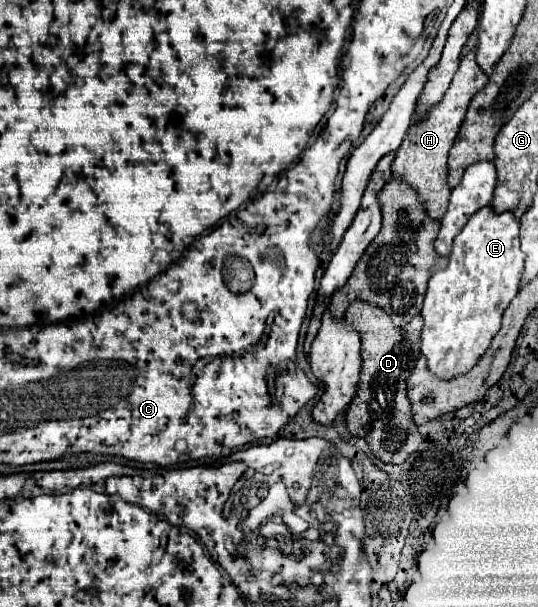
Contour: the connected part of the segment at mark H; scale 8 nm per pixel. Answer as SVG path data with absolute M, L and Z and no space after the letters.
M472 48L468 54L462 56L460 68L454 74L454 80L442 100L428 108L428 114L414 122L408 130L408 136L400 144L396 158L392 162L392 174L404 176L420 194L422 202L426 204L426 210L432 218L440 220L448 208L450 198L450 186L448 186L448 152L458 136L458 130L462 126L462 120L466 116L468 104L474 98L476 92L480 92L488 82L488 76L476 62L476 48Z

